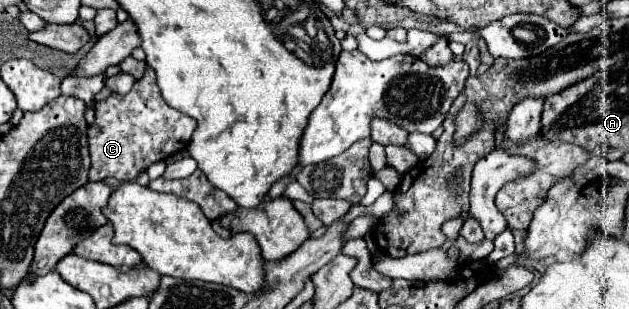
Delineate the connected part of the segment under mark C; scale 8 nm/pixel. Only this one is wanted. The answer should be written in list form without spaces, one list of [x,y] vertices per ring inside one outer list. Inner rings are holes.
[[[147,67],[143,77],[135,81],[127,95],[111,93],[105,101],[97,101],[95,123],[89,127],[91,171],[89,181],[115,177],[119,181],[133,181],[151,163],[163,161],[187,149],[195,131],[195,119],[169,107],[157,87],[153,69]]]

